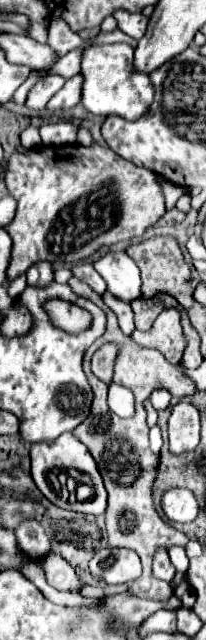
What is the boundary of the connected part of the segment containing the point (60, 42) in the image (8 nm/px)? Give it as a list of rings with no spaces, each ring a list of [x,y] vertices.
[[[51,20],[51,22],[49,22],[49,42],[47,42],[47,44],[55,50],[57,60],[63,58],[67,52],[79,48],[79,46],[91,44],[93,40],[95,40],[93,36],[85,40],[85,38],[81,38],[79,34],[71,32],[71,28],[69,28],[63,20]]]

